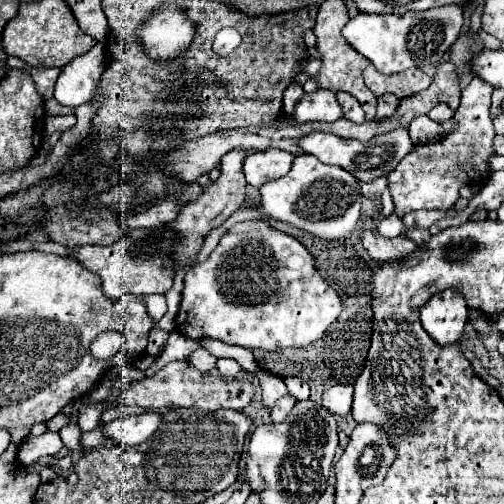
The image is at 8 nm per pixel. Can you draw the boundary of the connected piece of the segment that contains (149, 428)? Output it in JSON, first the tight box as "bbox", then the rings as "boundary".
{"bbox":[104,413,162,445],"boundary":[[[144,413],[144,415],[130,415],[130,417],[120,417],[112,423],[104,425],[104,433],[118,443],[124,445],[140,445],[146,439],[150,439],[158,427],[162,425],[162,415],[160,413]]]}

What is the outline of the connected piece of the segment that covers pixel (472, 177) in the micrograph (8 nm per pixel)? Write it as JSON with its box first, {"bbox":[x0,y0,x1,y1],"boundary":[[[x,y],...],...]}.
{"bbox":[388,75,496,217],"boundary":[[[478,75],[472,77],[470,85],[462,91],[460,107],[454,115],[454,129],[434,143],[416,145],[388,175],[388,189],[394,201],[394,213],[404,217],[416,209],[438,209],[448,211],[458,201],[458,191],[464,185],[476,181],[488,181],[492,175],[490,161],[496,155],[494,149],[494,123],[490,117],[490,97],[494,87],[482,81]]]}

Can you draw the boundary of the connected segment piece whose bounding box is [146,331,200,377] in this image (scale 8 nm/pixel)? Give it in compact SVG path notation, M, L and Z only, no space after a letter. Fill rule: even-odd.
M172 331L170 337L168 337L168 345L166 345L162 357L156 359L154 365L146 371L146 377L152 375L154 371L162 369L162 367L168 365L170 361L188 361L190 355L196 351L198 345L200 345L198 339L188 339L188 337L184 337L180 331Z

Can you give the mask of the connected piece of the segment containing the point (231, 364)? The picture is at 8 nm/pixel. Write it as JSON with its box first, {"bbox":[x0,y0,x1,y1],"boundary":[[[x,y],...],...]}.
{"bbox":[217,358,244,379],"boundary":[[[225,358],[218,359],[217,369],[221,377],[227,379],[237,378],[240,373],[244,372],[243,368],[235,360]]]}

